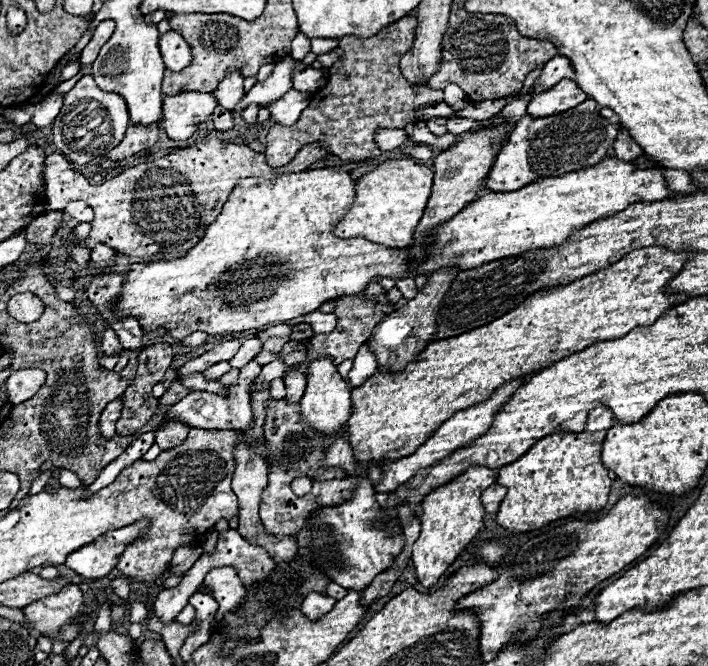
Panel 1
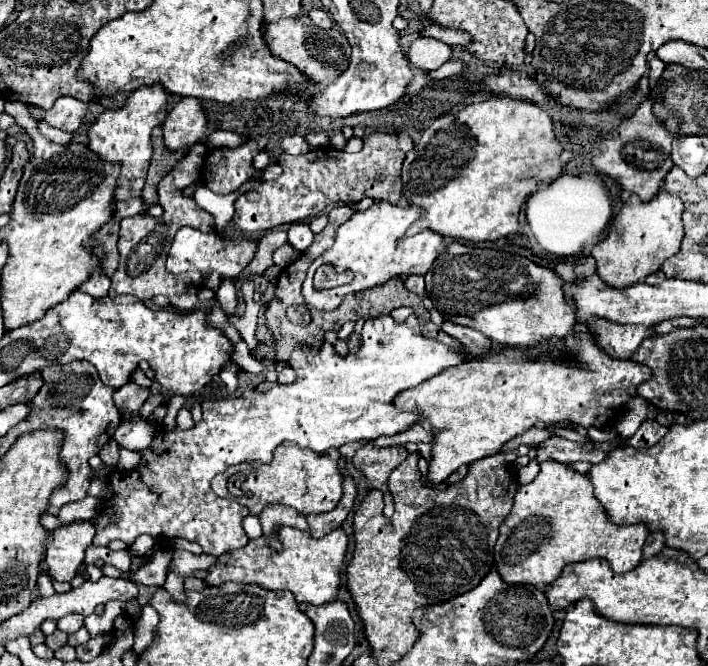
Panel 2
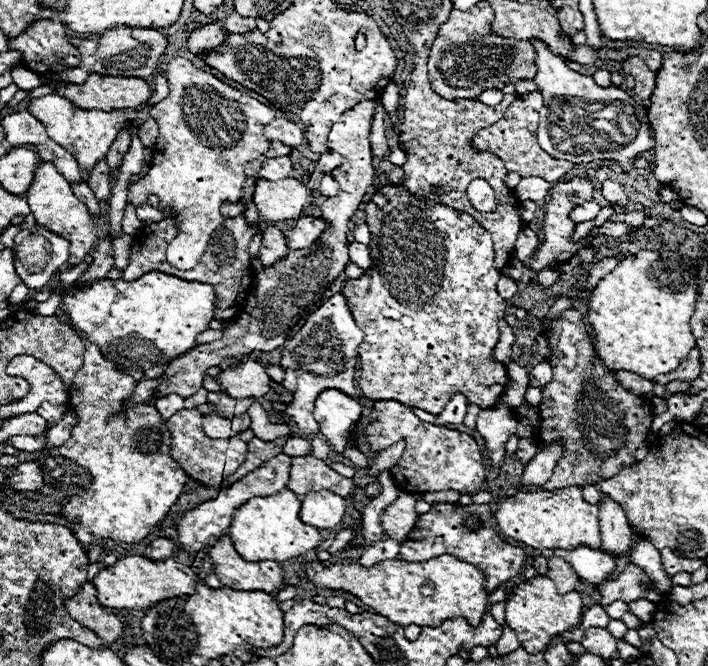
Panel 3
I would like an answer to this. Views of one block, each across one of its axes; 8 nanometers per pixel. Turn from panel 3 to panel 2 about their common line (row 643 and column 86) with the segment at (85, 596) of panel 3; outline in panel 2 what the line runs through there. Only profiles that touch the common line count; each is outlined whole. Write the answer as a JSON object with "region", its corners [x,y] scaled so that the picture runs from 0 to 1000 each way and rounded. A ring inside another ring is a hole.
{"region":[[[85,144],[76,153],[76,159],[65,168],[62,180],[71,189],[76,189],[76,192],[85,192],[85,195],[93,195],[93,198],[105,198],[116,186],[121,168],[124,168],[124,153],[113,153],[107,147]]]}

